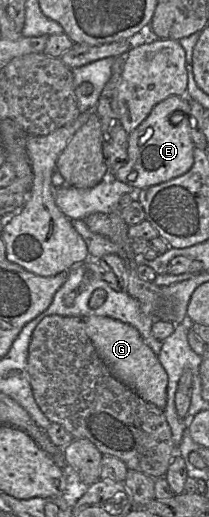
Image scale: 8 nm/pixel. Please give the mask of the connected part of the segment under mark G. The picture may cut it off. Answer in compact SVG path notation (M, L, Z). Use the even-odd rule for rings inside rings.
M84 317L85 331L111 375L147 402L164 410L167 404L168 375L157 354L144 342L139 331L124 322L105 317Z

